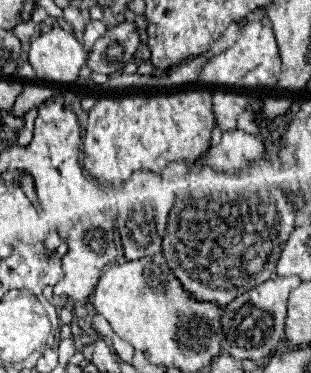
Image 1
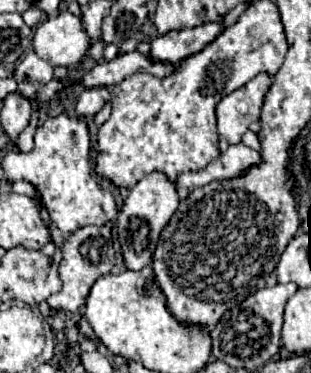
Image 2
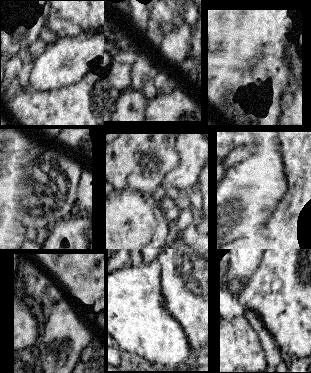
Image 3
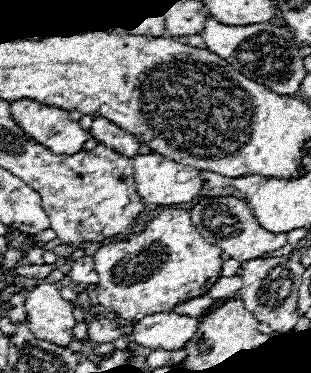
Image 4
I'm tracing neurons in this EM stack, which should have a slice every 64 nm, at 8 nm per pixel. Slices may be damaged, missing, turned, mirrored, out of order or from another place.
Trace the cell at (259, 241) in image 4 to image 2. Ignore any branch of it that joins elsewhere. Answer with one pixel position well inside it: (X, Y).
(88, 255)

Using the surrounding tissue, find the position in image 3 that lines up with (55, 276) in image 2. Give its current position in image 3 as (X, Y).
(170, 155)

